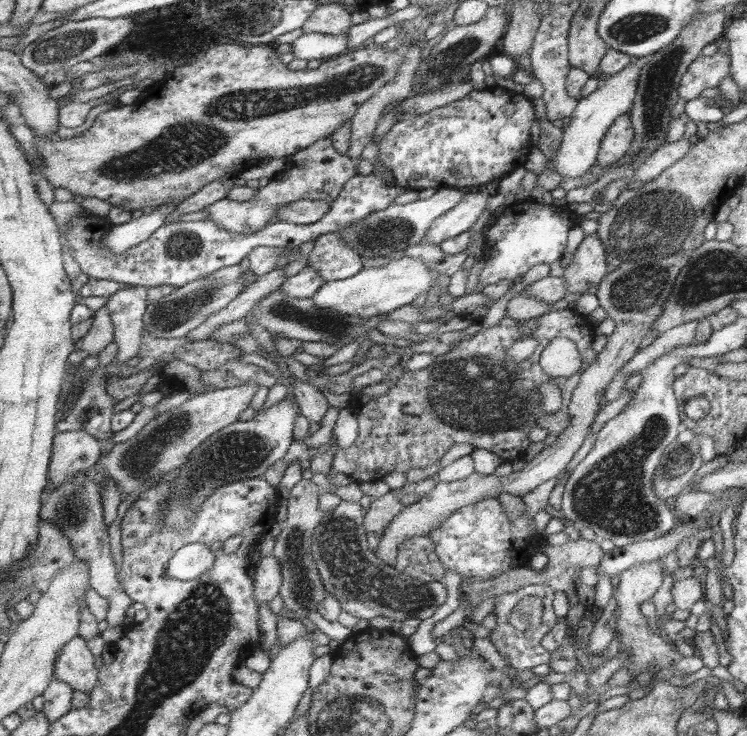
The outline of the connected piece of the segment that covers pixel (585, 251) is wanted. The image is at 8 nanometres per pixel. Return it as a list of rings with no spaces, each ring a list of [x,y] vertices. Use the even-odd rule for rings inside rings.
[[[595,232],[584,236],[572,258],[572,262],[563,272],[568,293],[590,292],[594,294],[592,288],[599,286],[603,278],[610,272],[607,249],[602,239]]]

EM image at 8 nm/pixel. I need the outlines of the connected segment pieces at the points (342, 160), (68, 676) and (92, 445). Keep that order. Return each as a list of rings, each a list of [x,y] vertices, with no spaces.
[[[330,136],[318,140],[310,148],[300,150],[290,159],[287,166],[272,178],[264,188],[256,189],[257,193],[247,202],[232,202],[232,199],[222,198],[205,206],[207,219],[213,220],[220,228],[225,228],[236,234],[250,234],[262,230],[278,213],[280,205],[288,205],[300,199],[323,200],[332,202],[343,191],[353,177],[356,177],[358,159],[339,154],[332,147]]]
[[[76,635],[63,648],[56,662],[54,680],[67,682],[74,691],[88,693],[95,687],[99,670],[95,668],[95,657],[91,654],[86,641]]]
[[[83,430],[59,432],[55,436],[49,481],[53,486],[60,486],[69,478],[90,470],[102,452],[102,442]]]

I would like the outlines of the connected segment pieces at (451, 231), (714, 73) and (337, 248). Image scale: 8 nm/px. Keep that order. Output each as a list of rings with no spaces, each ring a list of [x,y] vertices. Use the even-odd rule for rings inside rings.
[[[486,190],[468,194],[452,210],[439,216],[425,234],[424,241],[440,244],[447,238],[470,231],[480,214],[486,210],[491,194]]]
[[[716,52],[712,56],[698,56],[680,79],[678,96],[686,101],[694,100],[706,88],[718,87],[728,77],[731,77],[731,59],[728,54]]]
[[[330,232],[317,238],[307,265],[318,271],[328,282],[356,276],[363,269],[364,262],[359,254],[341,240],[337,232]]]

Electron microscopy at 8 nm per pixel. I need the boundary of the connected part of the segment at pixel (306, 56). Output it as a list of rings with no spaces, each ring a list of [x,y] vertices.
[[[303,32],[302,36],[292,44],[291,53],[295,58],[302,60],[326,60],[340,56],[346,51],[346,44],[348,44],[348,33],[331,36],[318,32]]]

